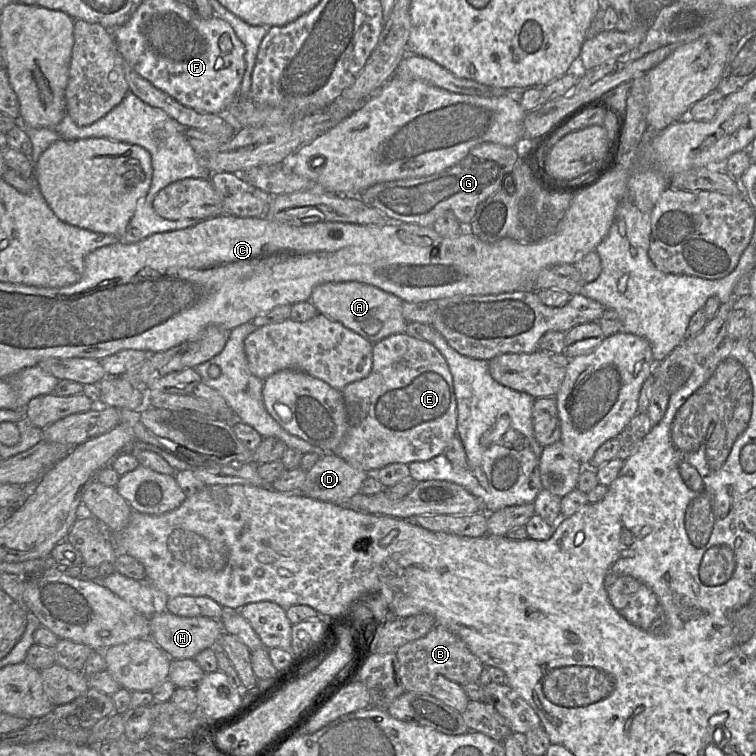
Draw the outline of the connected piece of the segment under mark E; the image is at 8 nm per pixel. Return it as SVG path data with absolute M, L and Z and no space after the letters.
M404 333L393 334L373 344L372 348L372 370L370 374L361 380L352 382L341 390L347 413L347 431L334 454L345 460L356 469L373 474L377 470L392 463L409 464L414 461L426 461L439 454L444 453L447 445L457 432L457 400L454 391L453 379L449 366L444 356L432 344Z

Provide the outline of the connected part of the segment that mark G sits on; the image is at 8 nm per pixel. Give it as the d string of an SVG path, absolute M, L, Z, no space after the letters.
M491 142L481 143L473 147L459 163L446 170L419 178L378 183L357 197L377 209L388 220L422 227L432 227L440 216L452 211L462 230L472 221L479 204L501 187L504 177L511 173L517 161L518 151L515 147Z

